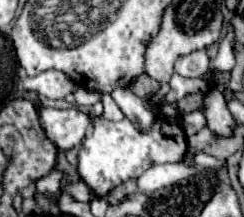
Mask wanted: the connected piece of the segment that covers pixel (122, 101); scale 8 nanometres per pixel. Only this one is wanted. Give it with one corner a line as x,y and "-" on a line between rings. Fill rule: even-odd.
115,88
111,92
111,98
117,102
117,106
121,108
121,112
139,128
139,130
149,130
149,126
153,124
155,114
149,112
141,98
135,96
129,88

